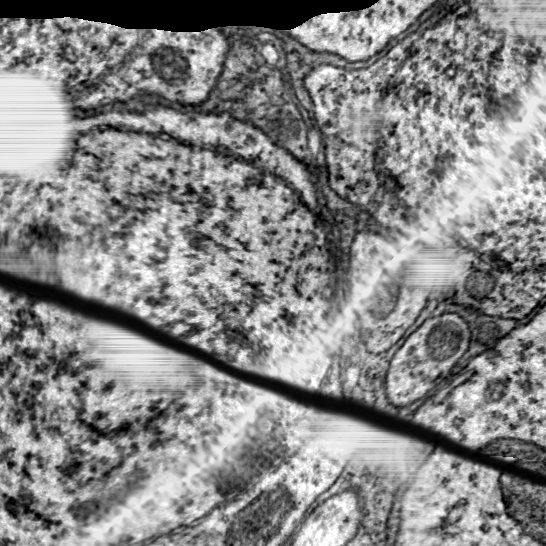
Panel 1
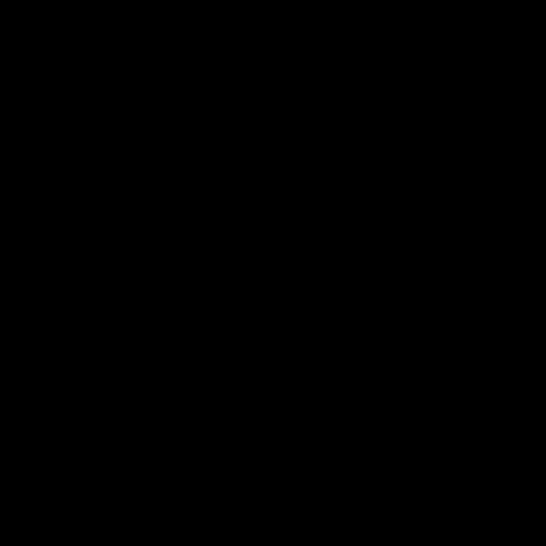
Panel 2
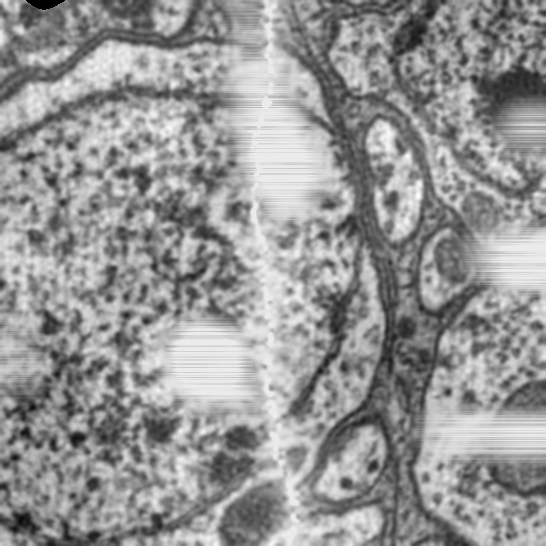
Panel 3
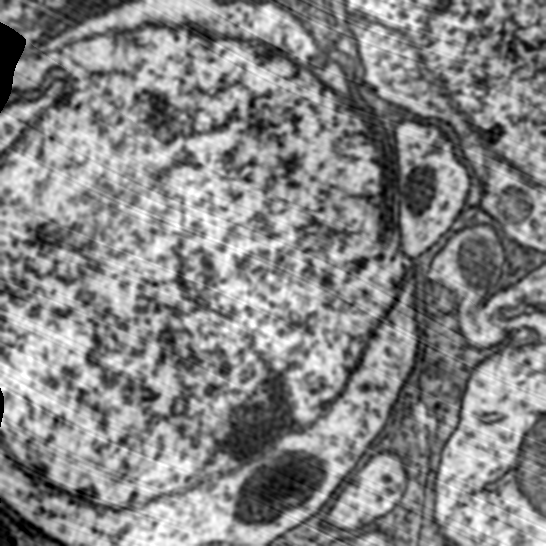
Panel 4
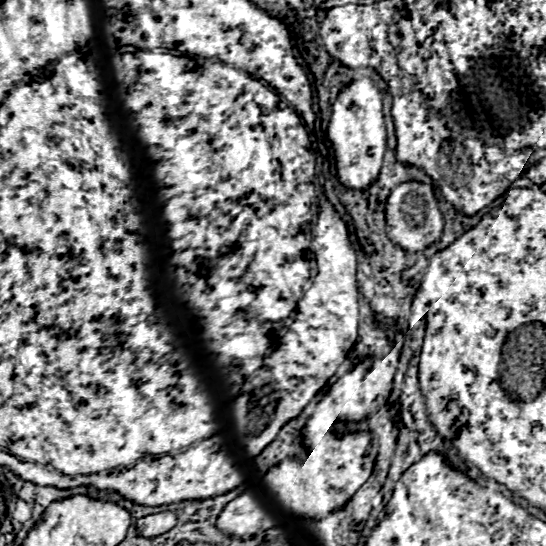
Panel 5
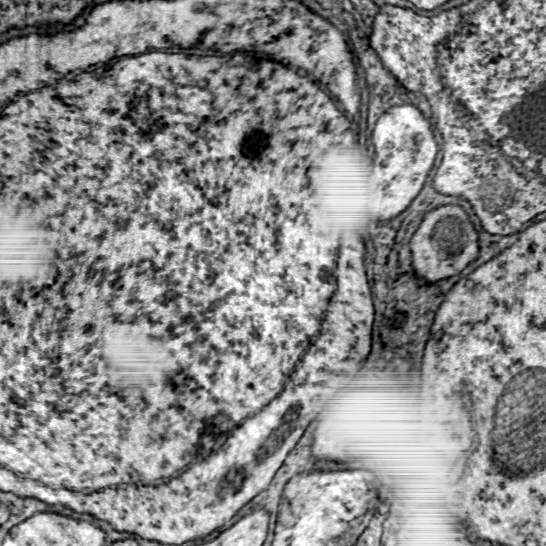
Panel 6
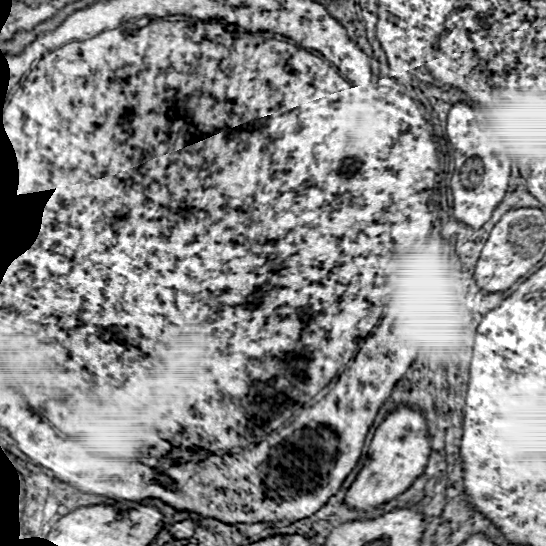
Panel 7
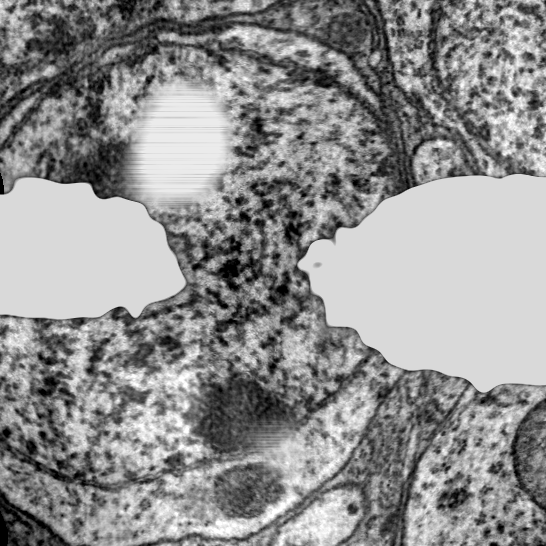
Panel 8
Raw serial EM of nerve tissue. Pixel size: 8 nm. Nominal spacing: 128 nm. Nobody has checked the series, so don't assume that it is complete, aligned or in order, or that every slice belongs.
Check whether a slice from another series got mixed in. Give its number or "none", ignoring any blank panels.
none

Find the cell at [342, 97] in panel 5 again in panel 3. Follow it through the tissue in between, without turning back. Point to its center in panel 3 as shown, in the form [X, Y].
[400, 188]

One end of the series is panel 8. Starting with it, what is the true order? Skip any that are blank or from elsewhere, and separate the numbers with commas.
8, 1, 4, 7, 3, 6, 5

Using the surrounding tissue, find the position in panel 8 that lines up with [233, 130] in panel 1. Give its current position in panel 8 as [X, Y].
[289, 32]

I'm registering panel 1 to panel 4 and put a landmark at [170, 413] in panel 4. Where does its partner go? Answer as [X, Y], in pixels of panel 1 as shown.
[161, 472]

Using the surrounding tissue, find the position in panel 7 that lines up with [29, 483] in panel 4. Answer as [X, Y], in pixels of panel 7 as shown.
[32, 427]

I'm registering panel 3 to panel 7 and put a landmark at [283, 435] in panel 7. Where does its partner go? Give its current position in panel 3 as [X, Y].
[231, 500]

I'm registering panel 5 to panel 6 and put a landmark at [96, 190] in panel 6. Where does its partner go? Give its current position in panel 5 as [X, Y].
[111, 170]

